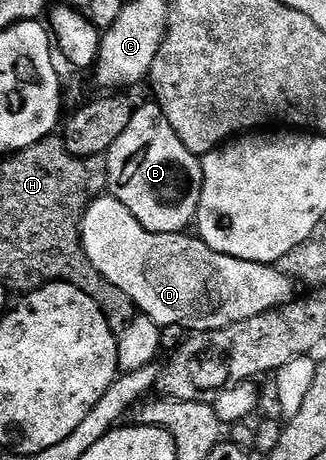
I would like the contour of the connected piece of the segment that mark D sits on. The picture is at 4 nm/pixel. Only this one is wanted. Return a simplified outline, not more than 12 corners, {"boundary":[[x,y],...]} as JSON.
{"boundary":[[110,194],[81,251],[142,315],[208,332],[289,304],[293,280],[150,232]]}

